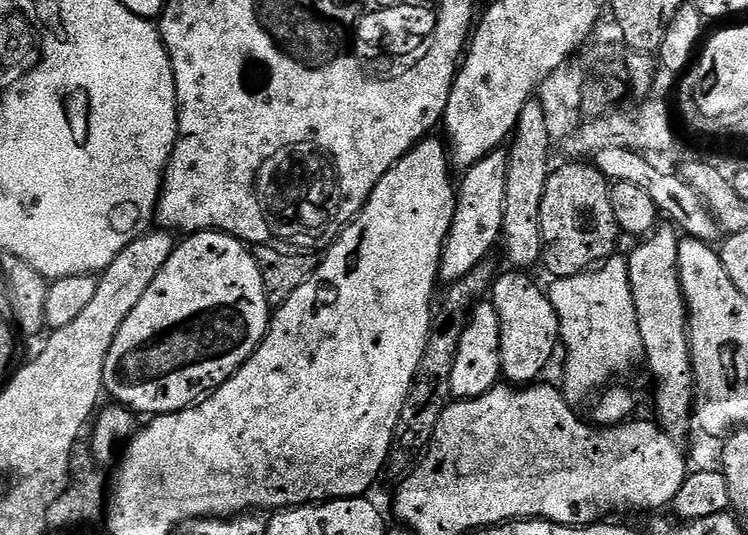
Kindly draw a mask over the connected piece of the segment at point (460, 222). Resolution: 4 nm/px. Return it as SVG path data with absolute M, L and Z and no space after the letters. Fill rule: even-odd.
M503 147L495 148L482 162L476 162L464 173L464 181L459 181L456 193L454 222L440 259L440 280L455 282L470 274L470 270L485 263L488 251L499 245L504 230L504 211L506 210L506 174L508 173L508 154Z

